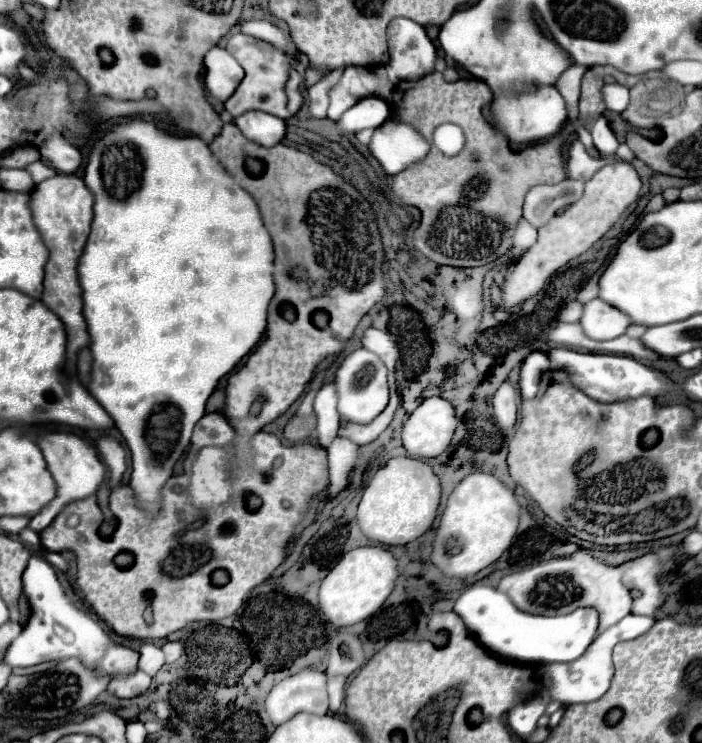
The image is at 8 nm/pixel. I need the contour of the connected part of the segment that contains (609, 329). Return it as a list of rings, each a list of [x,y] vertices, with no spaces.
[[[596,298],[584,304],[580,324],[592,340],[614,340],[628,330],[630,318],[624,312],[618,312],[618,308]]]

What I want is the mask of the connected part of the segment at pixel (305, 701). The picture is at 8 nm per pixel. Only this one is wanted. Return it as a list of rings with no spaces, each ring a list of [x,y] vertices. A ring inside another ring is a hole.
[[[302,670],[290,678],[284,678],[268,694],[266,710],[276,726],[284,724],[298,712],[318,716],[326,714],[328,712],[326,674],[318,670]]]

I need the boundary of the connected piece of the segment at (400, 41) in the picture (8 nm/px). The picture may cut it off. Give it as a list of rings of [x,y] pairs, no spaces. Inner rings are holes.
[[[396,18],[388,26],[388,78],[398,84],[402,80],[420,80],[430,74],[436,64],[436,48],[426,30],[408,20]]]

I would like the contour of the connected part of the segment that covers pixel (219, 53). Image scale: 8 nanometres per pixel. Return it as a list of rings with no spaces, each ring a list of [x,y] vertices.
[[[218,46],[206,54],[204,64],[206,64],[206,76],[204,76],[206,90],[222,102],[228,100],[242,82],[244,68],[232,54],[228,54],[224,48]]]

